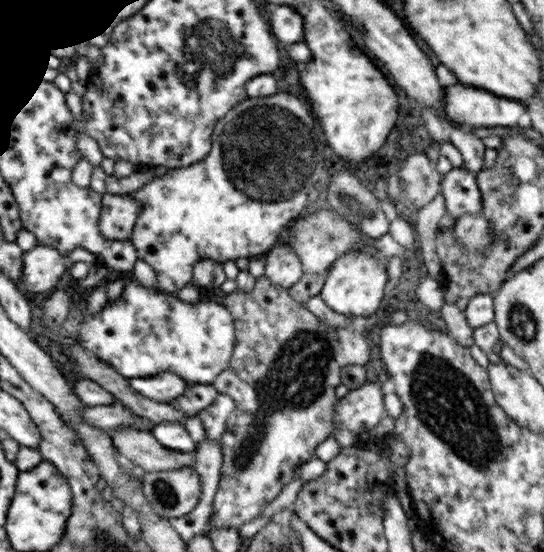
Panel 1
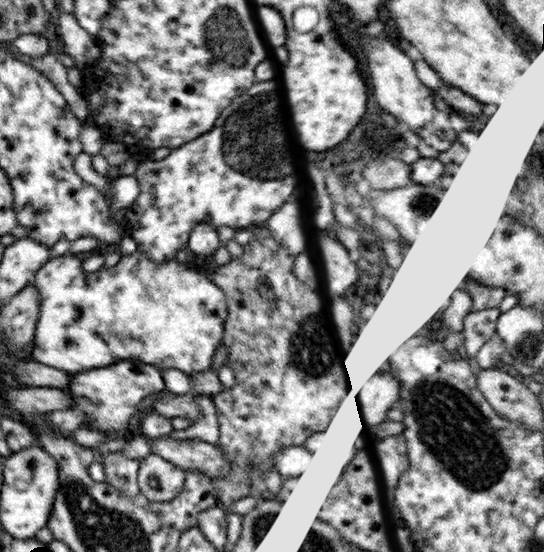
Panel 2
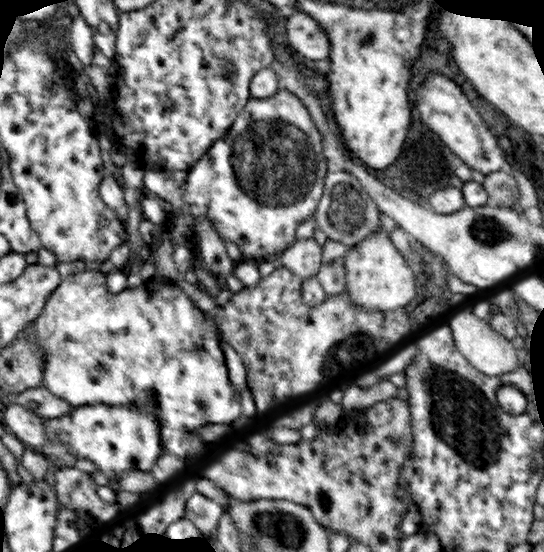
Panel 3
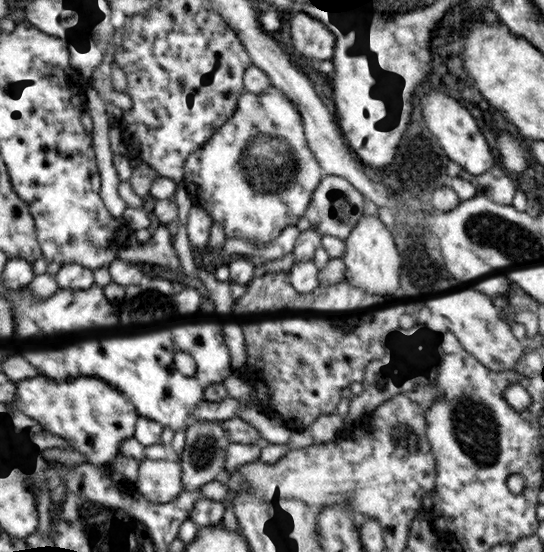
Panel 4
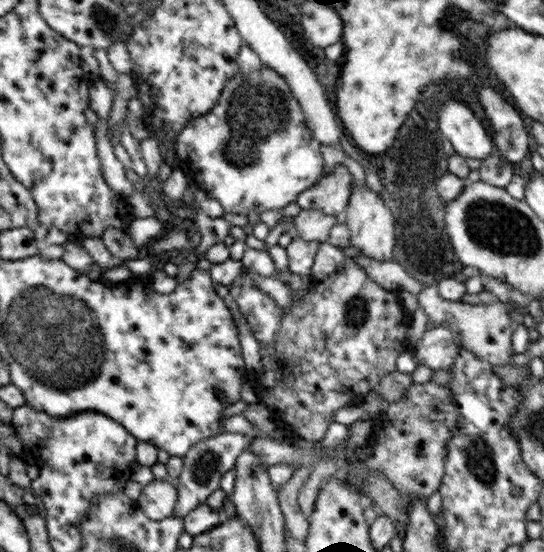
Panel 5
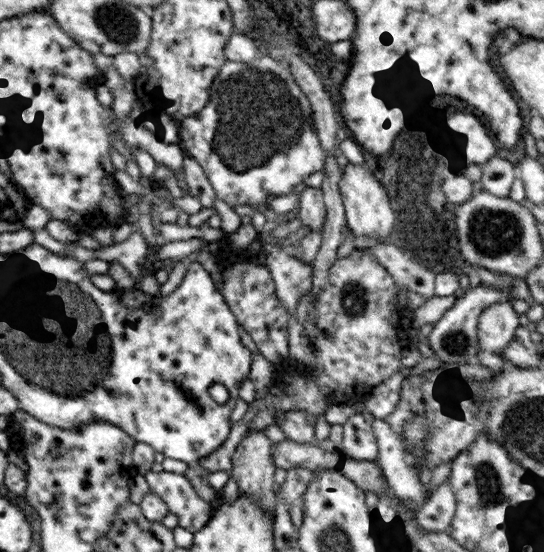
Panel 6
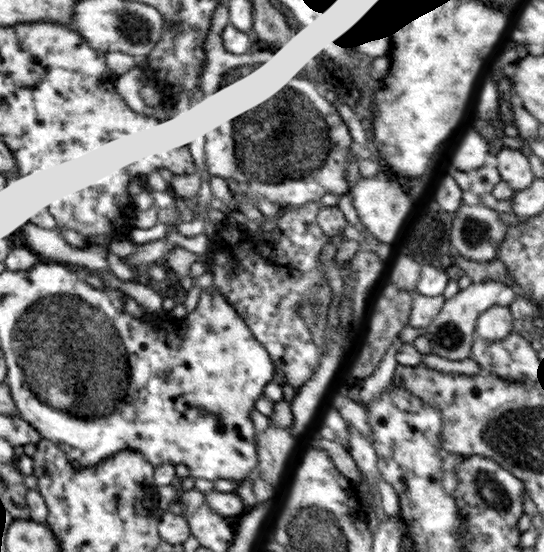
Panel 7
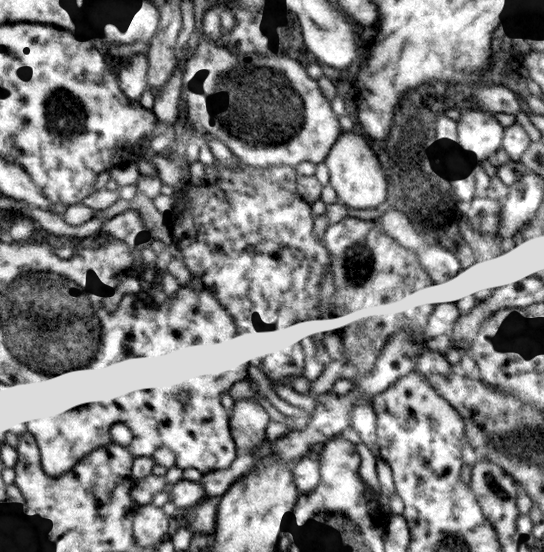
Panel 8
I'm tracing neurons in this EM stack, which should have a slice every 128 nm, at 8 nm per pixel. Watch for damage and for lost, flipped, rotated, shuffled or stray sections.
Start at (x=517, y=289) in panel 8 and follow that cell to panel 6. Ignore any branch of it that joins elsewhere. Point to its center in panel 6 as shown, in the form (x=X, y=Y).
(x=455, y=341)

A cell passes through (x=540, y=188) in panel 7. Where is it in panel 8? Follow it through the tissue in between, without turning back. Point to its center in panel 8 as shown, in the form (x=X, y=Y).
(x=526, y=195)

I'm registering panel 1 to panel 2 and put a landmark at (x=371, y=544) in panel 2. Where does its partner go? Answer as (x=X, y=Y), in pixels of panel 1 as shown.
(x=343, y=544)

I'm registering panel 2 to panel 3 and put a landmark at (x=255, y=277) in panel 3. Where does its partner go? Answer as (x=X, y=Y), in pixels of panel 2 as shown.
(x=242, y=242)

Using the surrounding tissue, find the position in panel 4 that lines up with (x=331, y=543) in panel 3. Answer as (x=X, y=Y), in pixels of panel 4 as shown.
(x=337, y=541)

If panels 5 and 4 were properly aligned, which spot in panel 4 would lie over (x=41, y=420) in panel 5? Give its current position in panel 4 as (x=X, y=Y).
(x=38, y=396)

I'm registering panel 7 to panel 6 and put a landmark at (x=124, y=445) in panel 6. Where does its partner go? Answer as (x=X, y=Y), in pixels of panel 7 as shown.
(x=146, y=466)

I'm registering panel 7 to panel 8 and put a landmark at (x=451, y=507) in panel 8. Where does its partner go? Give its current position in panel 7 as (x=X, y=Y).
(x=442, y=500)

